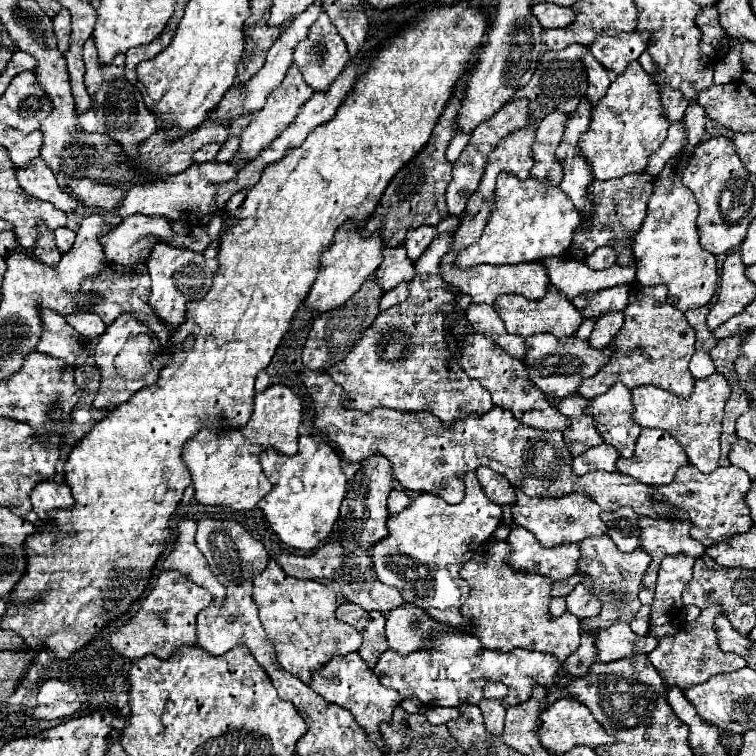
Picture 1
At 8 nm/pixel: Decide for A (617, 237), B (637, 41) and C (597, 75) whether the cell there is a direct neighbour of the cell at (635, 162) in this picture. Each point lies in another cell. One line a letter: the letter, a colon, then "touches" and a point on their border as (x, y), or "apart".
A: touches (620, 177)
B: touches (625, 67)
C: touches (604, 92)

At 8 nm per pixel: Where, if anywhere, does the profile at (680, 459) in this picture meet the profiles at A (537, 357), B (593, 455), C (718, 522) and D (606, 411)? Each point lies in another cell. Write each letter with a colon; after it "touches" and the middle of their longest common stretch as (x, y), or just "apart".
A: apart
B: touches (616, 463)
C: touches (673, 477)
D: touches (634, 448)

